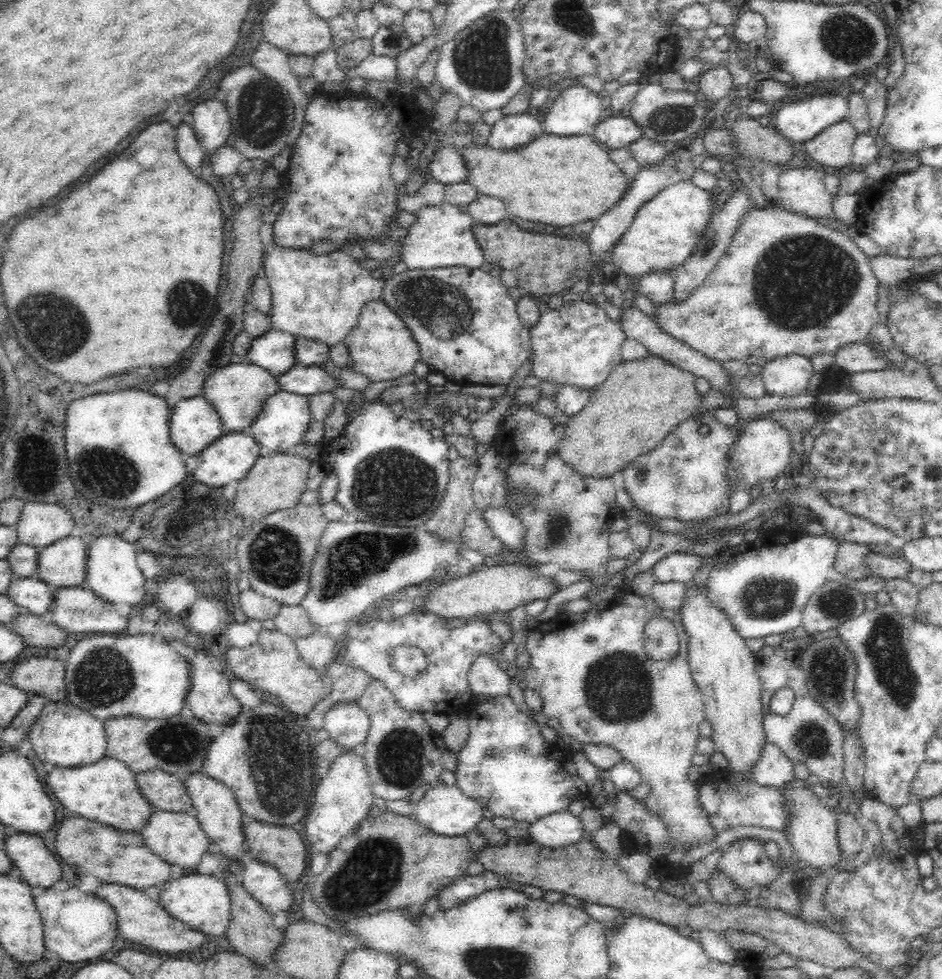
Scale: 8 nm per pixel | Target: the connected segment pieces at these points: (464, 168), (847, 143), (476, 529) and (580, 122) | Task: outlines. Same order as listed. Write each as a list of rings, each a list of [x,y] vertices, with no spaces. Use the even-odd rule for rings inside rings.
[[[447,145],[434,153],[428,164],[428,175],[434,180],[447,184],[467,182],[470,165],[466,157],[454,145]]]
[[[843,120],[803,143],[804,150],[812,160],[824,164],[821,170],[842,169],[851,164],[856,136],[857,132],[852,124]]]
[[[475,510],[468,514],[464,522],[462,537],[468,548],[476,550],[484,556],[497,558],[504,550],[505,544],[494,535],[490,523]]]
[[[574,85],[561,90],[560,95],[553,100],[543,121],[544,132],[558,136],[592,135],[595,126],[603,119],[605,111],[602,109],[600,95],[582,85]]]

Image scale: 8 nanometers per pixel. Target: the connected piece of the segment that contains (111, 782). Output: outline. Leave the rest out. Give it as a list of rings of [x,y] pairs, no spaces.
[[[105,757],[98,763],[75,768],[48,770],[47,786],[56,799],[74,815],[100,822],[128,833],[140,833],[148,825],[155,808],[142,795],[137,774],[121,760]]]

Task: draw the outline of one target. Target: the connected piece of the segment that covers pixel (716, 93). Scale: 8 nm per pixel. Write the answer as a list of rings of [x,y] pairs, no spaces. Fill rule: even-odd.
[[[728,63],[707,67],[698,76],[695,86],[704,98],[712,102],[724,98],[730,90],[736,89]]]

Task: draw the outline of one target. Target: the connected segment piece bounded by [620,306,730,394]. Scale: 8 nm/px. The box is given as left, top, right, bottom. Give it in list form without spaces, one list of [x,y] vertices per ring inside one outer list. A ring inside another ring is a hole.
[[[637,307],[628,308],[624,310],[620,317],[620,322],[626,334],[629,338],[642,342],[653,355],[658,356],[660,359],[668,361],[670,364],[681,368],[684,371],[691,372],[696,377],[703,377],[708,380],[712,389],[722,392],[722,394],[728,394],[730,392],[730,379],[729,375],[719,365],[718,361],[711,360],[704,357],[704,354],[698,352],[694,348],[686,345],[684,342],[673,338],[666,331],[658,327],[658,324],[654,320],[641,312]]]

